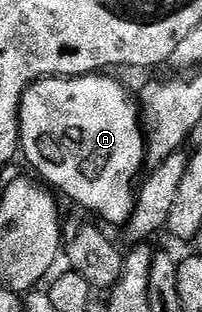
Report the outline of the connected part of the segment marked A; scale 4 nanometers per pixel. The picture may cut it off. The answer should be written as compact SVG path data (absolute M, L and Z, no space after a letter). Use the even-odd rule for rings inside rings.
M111 75L47 77L44 81L34 81L25 90L19 118L23 136L22 156L27 156L28 163L44 177L42 180L52 190L60 189L81 208L96 213L100 222L126 226L131 208L135 206L133 186L140 176L139 168L145 165L145 134L141 114L132 94L131 97L127 94L126 87L114 81Z

